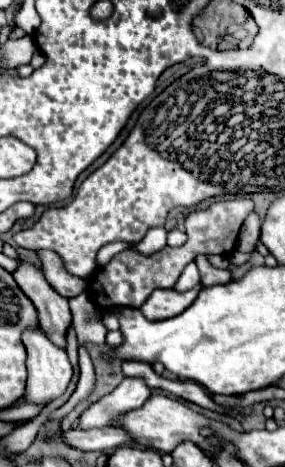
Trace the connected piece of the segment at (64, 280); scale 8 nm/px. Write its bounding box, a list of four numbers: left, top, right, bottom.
[36,250,84,298]

